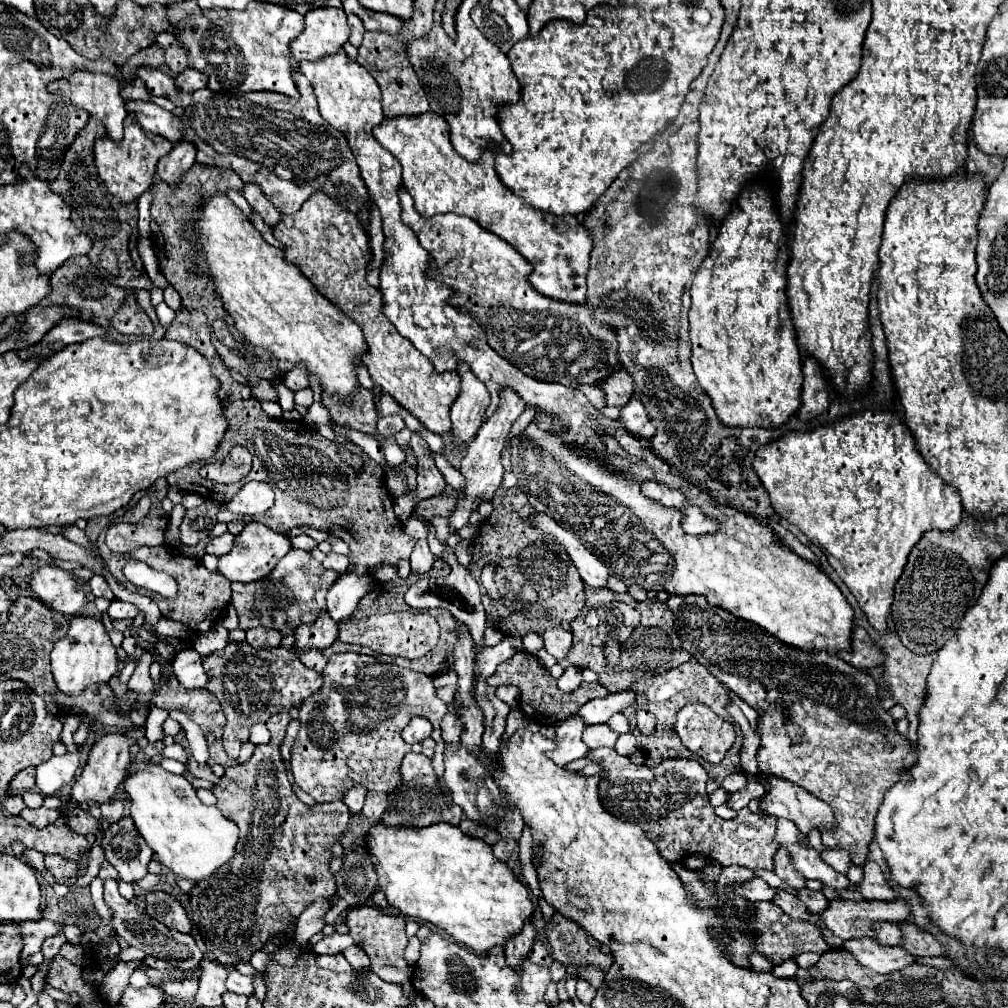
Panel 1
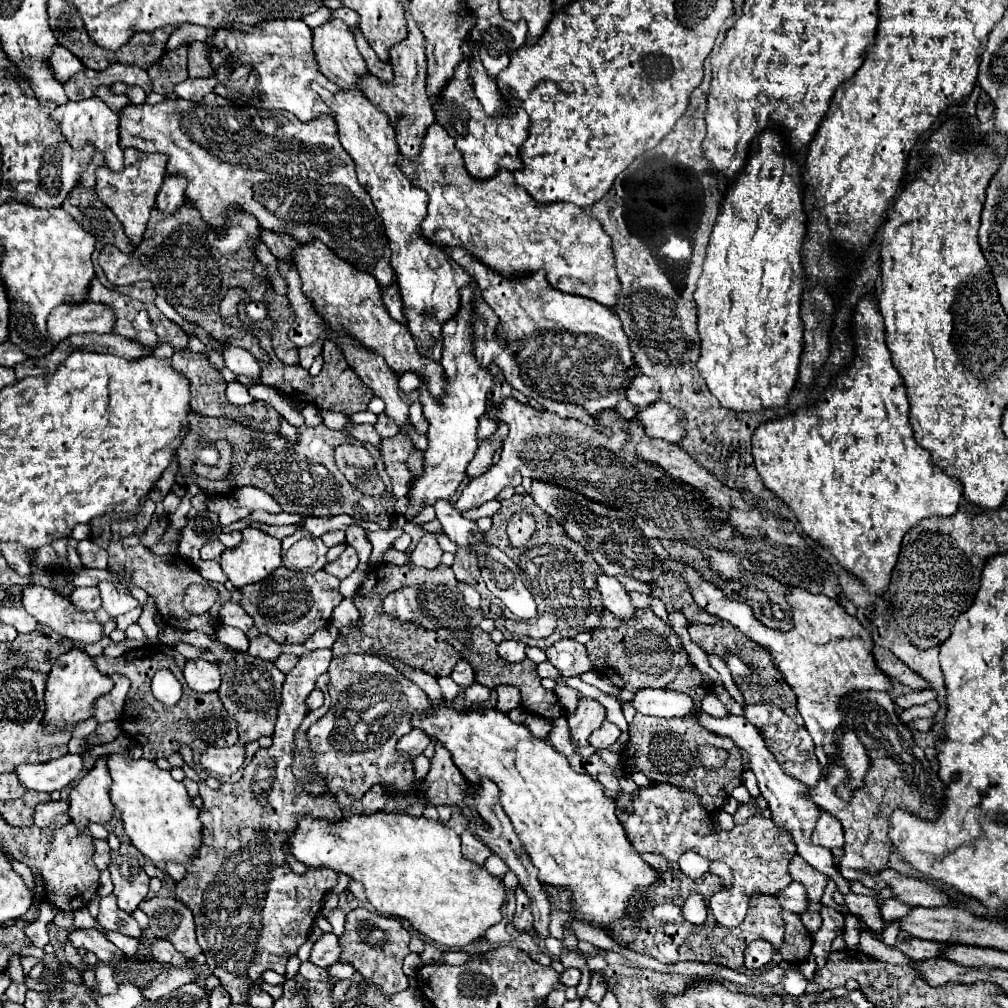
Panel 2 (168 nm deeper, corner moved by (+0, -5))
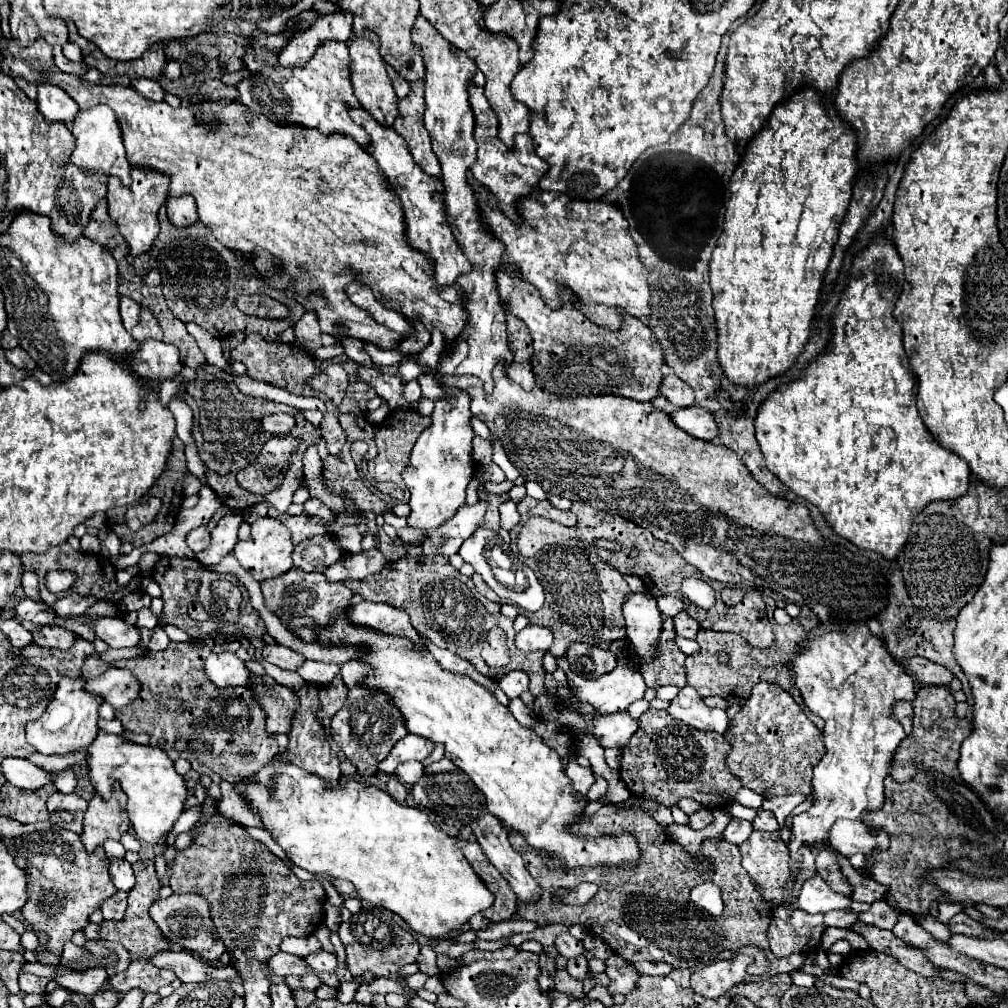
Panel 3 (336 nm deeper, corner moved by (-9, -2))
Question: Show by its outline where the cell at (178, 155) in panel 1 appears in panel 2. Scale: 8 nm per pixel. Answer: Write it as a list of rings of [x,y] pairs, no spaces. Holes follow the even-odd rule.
[[[166,176],[156,198],[156,208],[164,214],[174,214],[180,206],[184,206],[184,190],[186,184],[180,180],[180,176]]]

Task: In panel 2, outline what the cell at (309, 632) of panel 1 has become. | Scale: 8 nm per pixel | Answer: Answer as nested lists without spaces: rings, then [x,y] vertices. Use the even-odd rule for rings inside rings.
[[[314,650],[306,656],[300,656],[298,664],[284,680],[276,730],[272,734],[274,744],[270,748],[260,748],[260,752],[244,768],[244,774],[236,784],[220,784],[218,790],[212,790],[206,786],[206,782],[200,782],[200,798],[204,800],[204,806],[200,810],[202,846],[198,854],[188,860],[186,878],[176,884],[176,898],[194,912],[196,936],[206,956],[206,964],[210,972],[222,982],[234,1004],[246,1004],[248,990],[252,988],[252,984],[256,984],[256,980],[260,980],[266,970],[274,970],[278,974],[286,972],[288,956],[296,954],[298,948],[308,940],[314,918],[322,910],[324,896],[336,886],[338,876],[330,868],[310,868],[306,876],[296,876],[284,862],[282,848],[288,842],[288,836],[296,830],[296,822],[302,814],[316,812],[316,816],[324,816],[328,820],[338,820],[342,814],[334,794],[308,794],[304,784],[292,772],[294,734],[308,714],[306,698],[316,688],[318,676],[328,670],[330,660],[330,650]]]

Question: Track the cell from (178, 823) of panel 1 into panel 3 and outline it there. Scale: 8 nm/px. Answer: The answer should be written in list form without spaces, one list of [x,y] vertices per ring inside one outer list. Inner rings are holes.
[[[99,731],[99,735],[95,737],[95,745],[89,747],[89,753],[89,775],[93,787],[101,793],[103,799],[110,799],[113,783],[121,783],[121,789],[127,795],[125,809],[137,839],[155,845],[163,835],[171,831],[171,827],[179,819],[189,793],[185,789],[185,779],[175,771],[173,761],[161,749],[135,745],[121,739],[119,735],[111,735],[105,731]]]

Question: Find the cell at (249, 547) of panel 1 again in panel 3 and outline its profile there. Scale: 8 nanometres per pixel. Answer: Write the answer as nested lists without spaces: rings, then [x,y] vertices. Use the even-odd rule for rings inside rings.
[[[263,517],[263,519],[257,519],[253,525],[251,525],[251,539],[249,541],[239,541],[233,549],[233,555],[235,559],[241,563],[241,567],[251,573],[253,579],[257,581],[265,581],[265,579],[271,579],[271,577],[279,577],[281,573],[289,571],[293,567],[293,561],[291,561],[291,553],[293,553],[293,543],[291,543],[291,533],[289,529],[273,519],[273,517]]]

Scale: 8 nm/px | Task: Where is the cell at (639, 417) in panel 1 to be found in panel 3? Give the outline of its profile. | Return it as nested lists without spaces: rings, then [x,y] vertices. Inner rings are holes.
[[[685,407],[685,409],[677,409],[671,413],[671,421],[675,425],[679,425],[679,429],[683,429],[685,433],[703,439],[703,441],[711,441],[719,435],[719,429],[713,421],[713,415],[703,409],[703,407]]]

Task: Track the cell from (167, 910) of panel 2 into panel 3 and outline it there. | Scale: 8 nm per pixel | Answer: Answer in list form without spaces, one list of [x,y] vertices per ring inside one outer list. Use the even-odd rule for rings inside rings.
[[[171,895],[167,899],[157,899],[149,909],[151,919],[157,923],[161,933],[173,943],[185,947],[189,953],[209,961],[219,959],[225,951],[223,943],[213,935],[213,923],[209,915],[209,905],[201,895]]]

